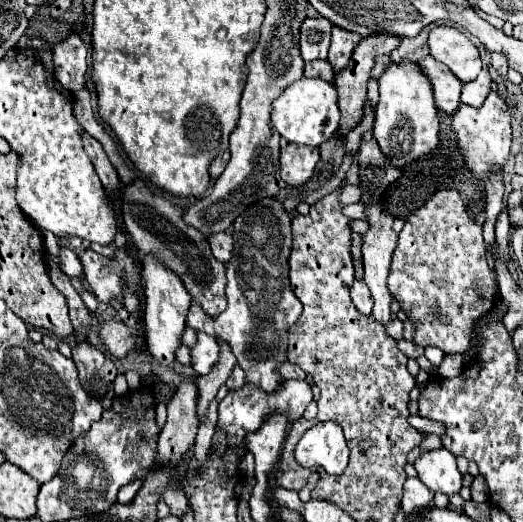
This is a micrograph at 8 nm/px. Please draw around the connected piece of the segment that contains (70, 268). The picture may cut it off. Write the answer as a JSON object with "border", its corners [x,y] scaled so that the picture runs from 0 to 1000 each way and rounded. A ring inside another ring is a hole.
{"border":[[[119,469],[111,496],[115,496],[115,515],[119,515],[130,531],[149,531],[149,527],[157,527],[153,492],[149,492],[141,481],[134,481],[130,473]]]}

